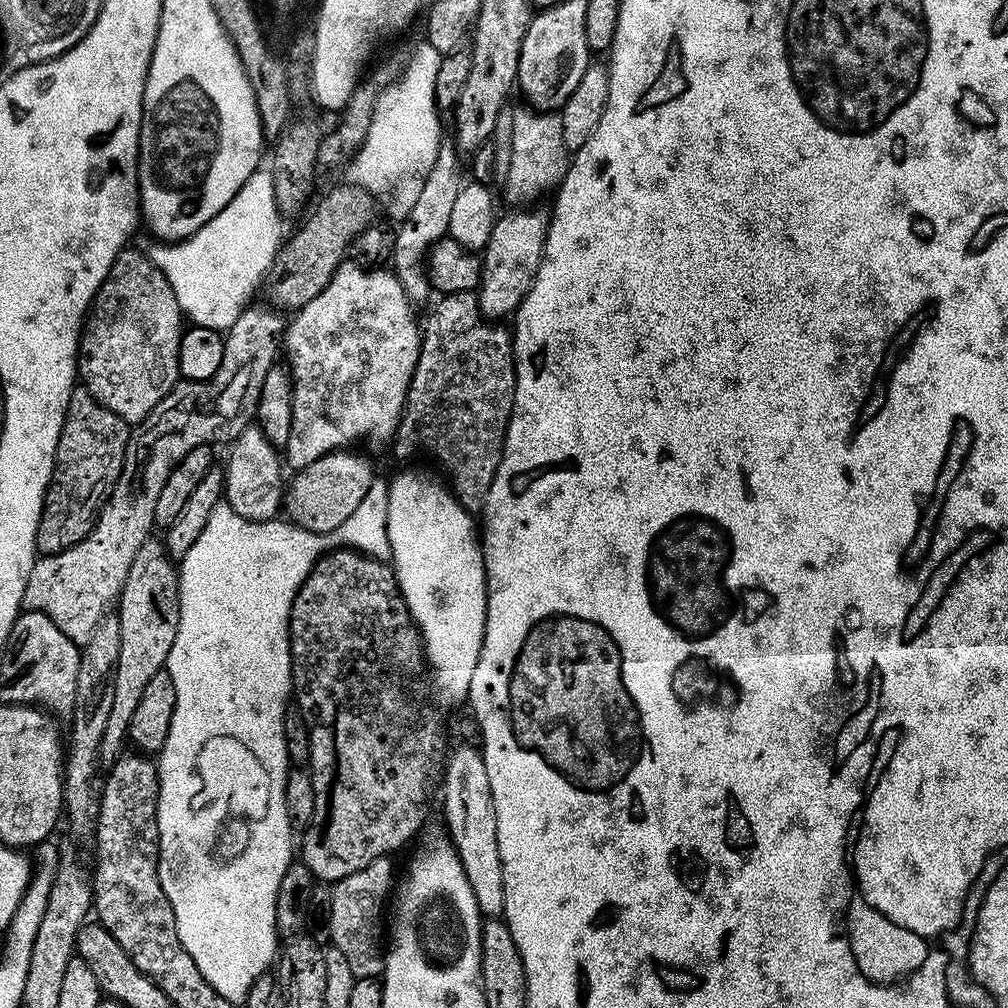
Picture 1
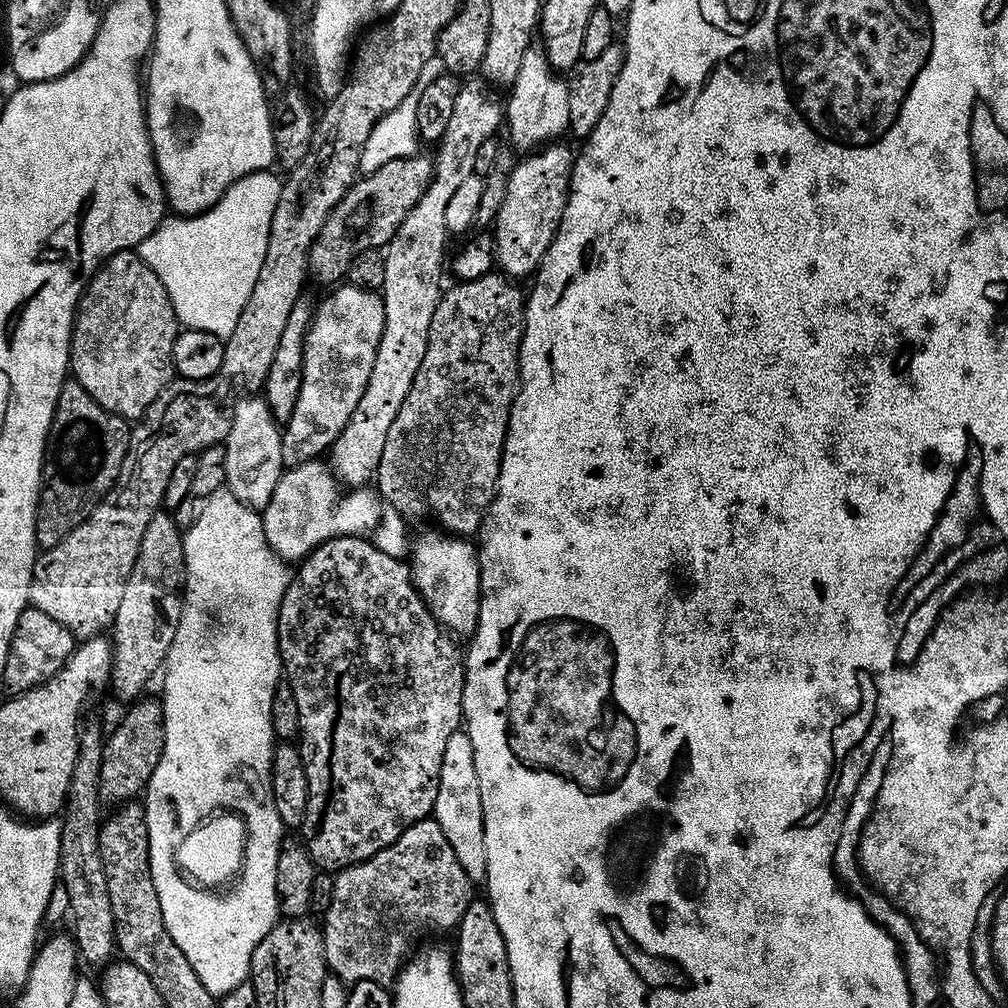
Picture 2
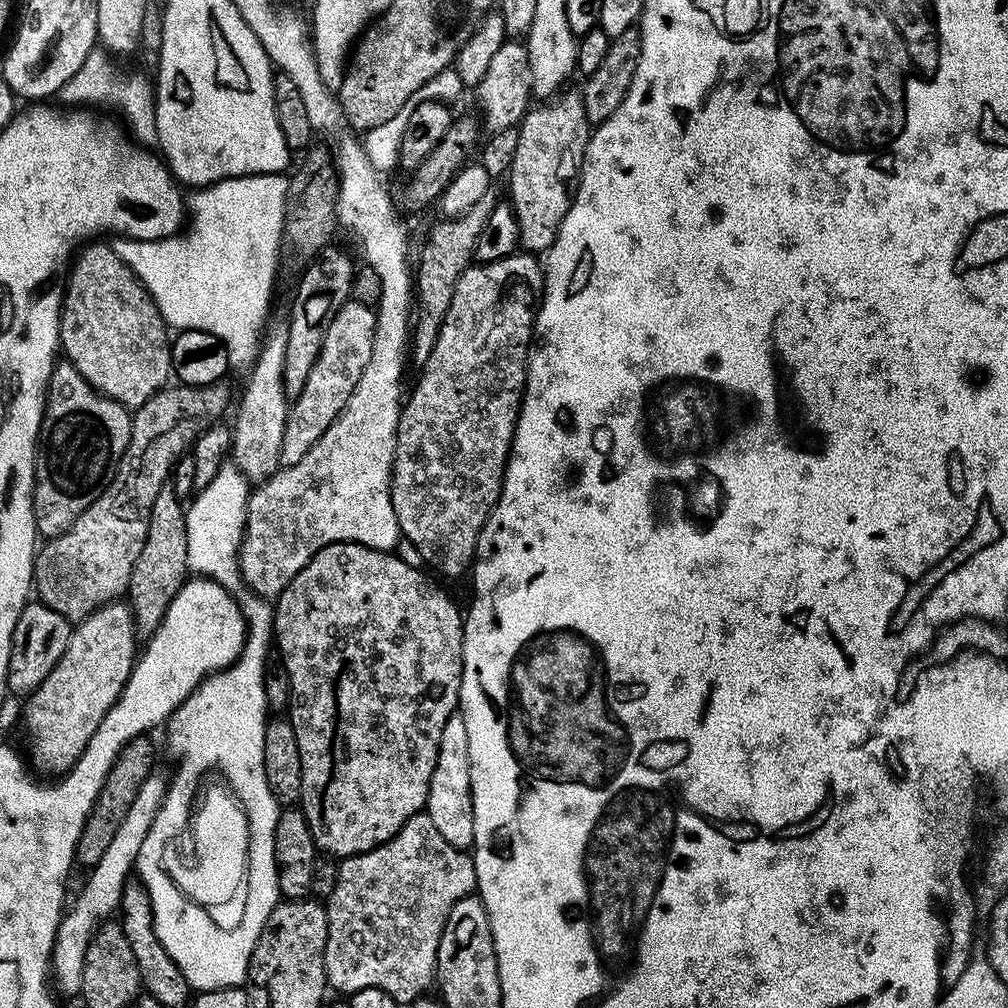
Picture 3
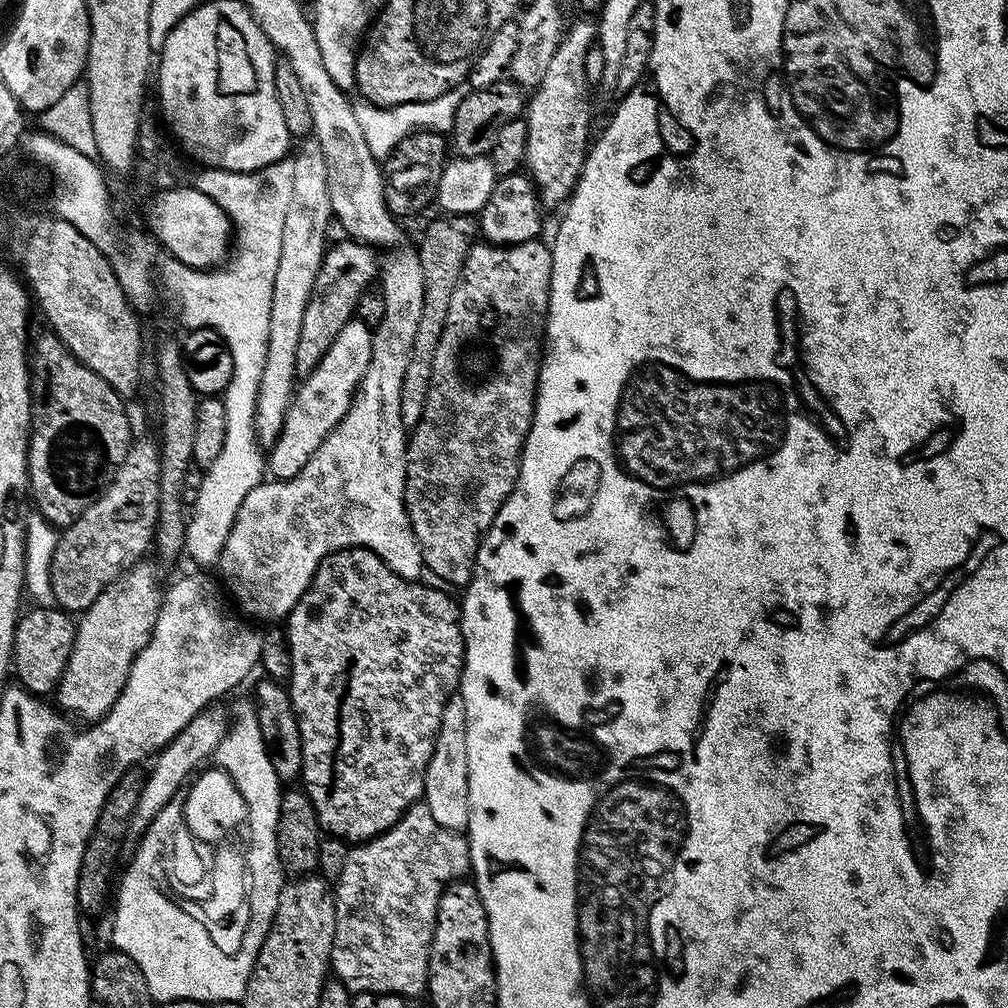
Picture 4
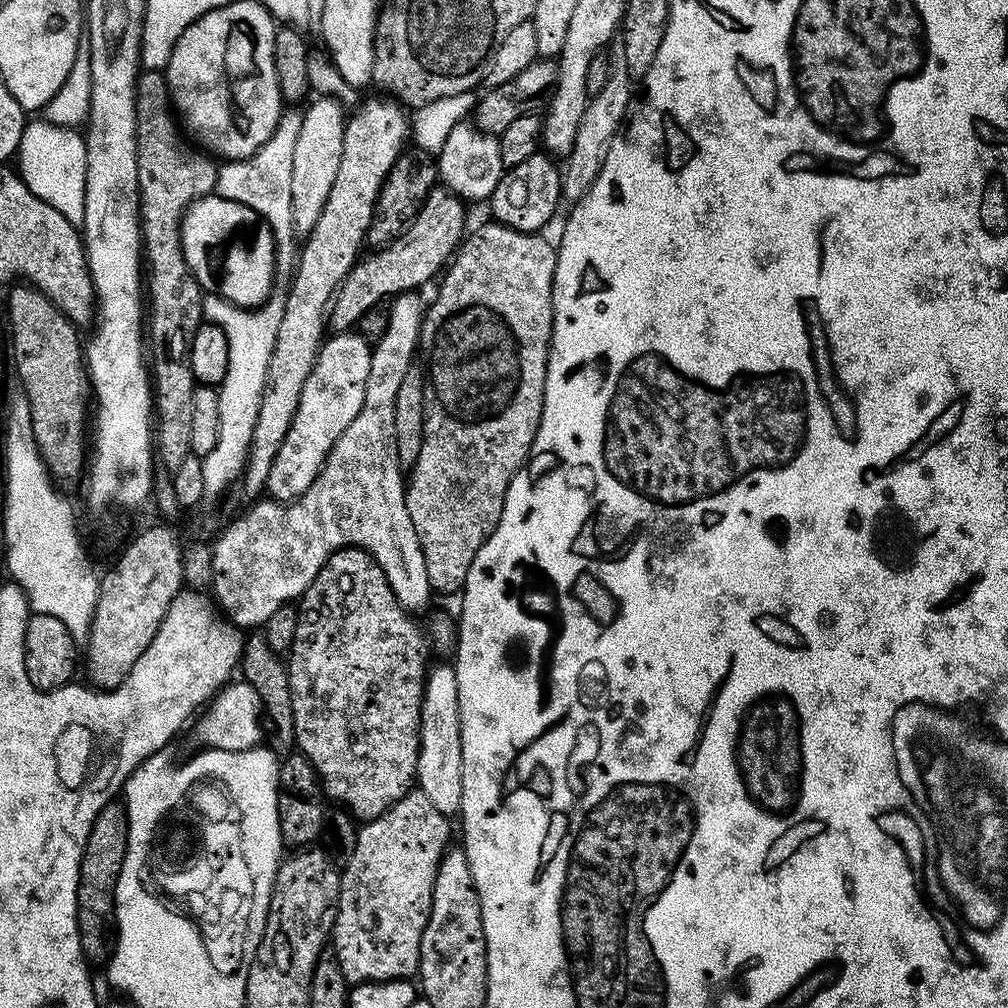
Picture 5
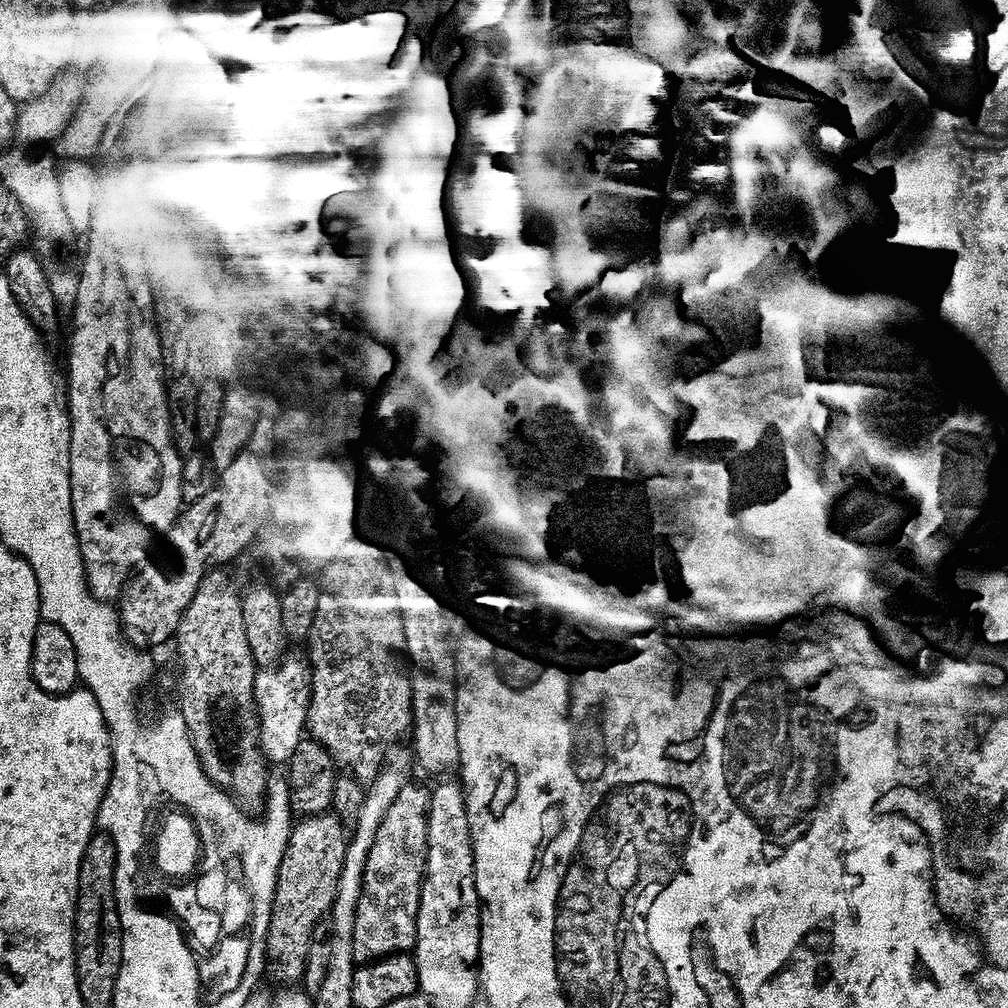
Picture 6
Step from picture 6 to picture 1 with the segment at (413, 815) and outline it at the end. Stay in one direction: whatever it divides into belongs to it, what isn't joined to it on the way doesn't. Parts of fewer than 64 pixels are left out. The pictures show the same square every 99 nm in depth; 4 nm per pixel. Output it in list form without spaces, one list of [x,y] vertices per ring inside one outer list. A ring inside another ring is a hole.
[[[379,856],[354,874],[331,885],[332,897],[326,910],[326,932],[332,935],[331,947],[342,950],[350,970],[361,976],[379,977],[386,955],[386,905],[394,888],[392,864],[388,856]],[[388,900],[388,901],[387,901]],[[384,903],[385,908],[384,908]],[[385,912],[385,916],[384,916]]]

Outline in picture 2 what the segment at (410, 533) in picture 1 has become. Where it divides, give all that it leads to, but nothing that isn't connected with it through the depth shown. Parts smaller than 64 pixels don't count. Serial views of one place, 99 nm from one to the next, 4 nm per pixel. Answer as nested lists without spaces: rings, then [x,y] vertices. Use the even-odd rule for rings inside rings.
[[[435,531],[424,532],[417,540],[415,537],[411,545],[412,582],[445,629],[471,634],[476,630],[480,613],[480,558],[477,549],[471,539]]]

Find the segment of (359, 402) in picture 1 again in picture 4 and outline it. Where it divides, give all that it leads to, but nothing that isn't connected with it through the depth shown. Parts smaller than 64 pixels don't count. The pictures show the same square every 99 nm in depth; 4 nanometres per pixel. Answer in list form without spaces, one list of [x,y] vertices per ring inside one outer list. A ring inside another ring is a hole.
[[[357,318],[342,326],[338,338],[334,338],[334,346],[326,350],[322,362],[310,375],[303,377],[297,387],[290,406],[286,410],[286,422],[282,422],[282,434],[266,452],[266,472],[271,479],[289,480],[314,458],[314,450],[326,442],[326,438],[342,422],[346,410],[350,410],[352,398],[356,395],[362,378],[366,374],[366,366],[370,366],[372,353],[373,329],[368,328]]]

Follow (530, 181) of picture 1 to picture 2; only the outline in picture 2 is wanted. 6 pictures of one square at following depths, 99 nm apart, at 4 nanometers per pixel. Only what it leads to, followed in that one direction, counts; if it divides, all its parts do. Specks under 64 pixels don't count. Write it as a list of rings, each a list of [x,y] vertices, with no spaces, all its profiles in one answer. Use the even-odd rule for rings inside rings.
[[[532,43],[526,50],[525,56],[522,58],[522,67],[518,69],[518,74],[514,78],[514,82],[510,85],[512,92],[508,96],[508,104],[506,100],[506,132],[508,128],[508,136],[511,147],[517,153],[527,154],[535,152],[537,148],[542,148],[546,144],[559,141],[560,135],[568,132],[568,123],[570,122],[570,94],[568,93],[568,80],[563,75],[557,74],[545,56],[543,47],[539,43]]]

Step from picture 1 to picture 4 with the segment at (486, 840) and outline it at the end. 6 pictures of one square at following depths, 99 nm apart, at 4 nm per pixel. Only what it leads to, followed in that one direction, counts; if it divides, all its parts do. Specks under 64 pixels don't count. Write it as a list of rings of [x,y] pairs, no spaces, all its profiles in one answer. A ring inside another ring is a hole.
[[[458,694],[452,696],[447,702],[446,706],[442,710],[442,718],[440,719],[440,729],[436,735],[436,741],[434,742],[434,754],[430,758],[428,763],[428,769],[426,770],[426,778],[424,779],[424,794],[422,797],[423,803],[428,805],[430,814],[434,814],[434,822],[438,822],[442,827],[449,828],[451,832],[464,832],[468,827],[468,759],[466,758],[466,706],[464,705],[464,699]]]

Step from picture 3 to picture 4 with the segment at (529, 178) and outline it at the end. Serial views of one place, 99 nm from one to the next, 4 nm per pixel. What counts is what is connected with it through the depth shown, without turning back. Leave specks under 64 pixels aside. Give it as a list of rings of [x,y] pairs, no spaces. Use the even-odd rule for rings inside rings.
[[[591,19],[588,20],[576,20],[573,24],[571,21],[571,23],[564,28],[560,37],[558,50],[554,50],[554,58],[551,60],[549,68],[546,69],[546,74],[542,77],[542,82],[538,87],[531,89],[530,95],[526,100],[526,119],[528,125],[526,126],[526,158],[524,162],[527,175],[532,177],[532,182],[536,185],[536,195],[539,196],[540,203],[545,209],[556,207],[559,209],[561,205],[567,201],[568,197],[572,195],[572,192],[576,188],[578,178],[580,177],[580,172],[584,169],[584,158],[590,147],[590,135],[588,136],[588,131],[592,128],[592,96],[588,93],[588,91],[590,91],[590,85],[586,78],[586,54],[596,44],[596,25]]]

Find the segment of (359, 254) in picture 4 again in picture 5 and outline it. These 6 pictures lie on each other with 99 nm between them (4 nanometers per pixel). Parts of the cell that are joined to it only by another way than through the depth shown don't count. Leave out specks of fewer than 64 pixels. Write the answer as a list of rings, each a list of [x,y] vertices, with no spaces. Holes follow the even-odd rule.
[[[433,188],[420,207],[420,213],[397,240],[390,242],[386,248],[369,251],[368,257],[365,255],[352,265],[332,298],[328,309],[327,327],[333,333],[349,331],[371,308],[389,298],[399,296],[401,292],[419,289],[419,284],[426,283],[436,271],[439,273],[449,263],[450,257],[465,235],[464,208],[465,201],[449,192],[447,188]]]

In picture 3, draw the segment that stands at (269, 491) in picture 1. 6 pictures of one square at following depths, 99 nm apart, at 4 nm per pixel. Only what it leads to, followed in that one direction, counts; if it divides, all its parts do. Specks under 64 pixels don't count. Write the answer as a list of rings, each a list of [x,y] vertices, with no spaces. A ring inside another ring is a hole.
[[[283,323],[276,324],[263,333],[260,341],[260,351],[256,353],[256,361],[253,362],[247,373],[248,381],[244,384],[244,394],[240,398],[240,409],[236,412],[236,424],[231,425],[232,430],[232,454],[231,463],[241,472],[249,482],[263,482],[270,479],[282,467],[280,455],[282,454],[282,434],[286,426],[290,401],[284,393],[282,382],[282,370],[286,370],[286,340],[288,338],[287,327]]]

